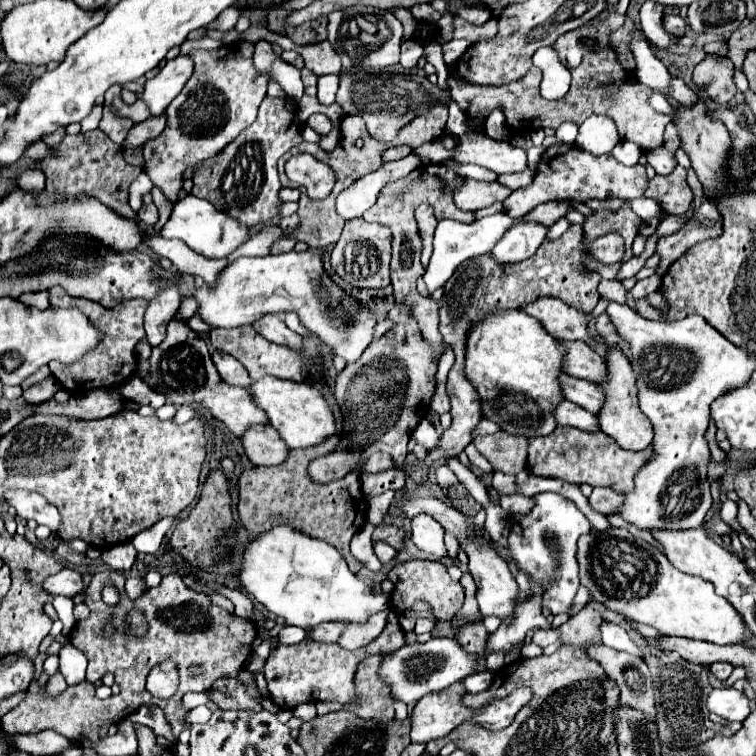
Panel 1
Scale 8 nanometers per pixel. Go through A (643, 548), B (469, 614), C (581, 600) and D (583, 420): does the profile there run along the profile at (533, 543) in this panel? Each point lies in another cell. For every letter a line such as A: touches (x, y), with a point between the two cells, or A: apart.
A: touches (576, 557)
B: apart
C: touches (573, 599)
D: apart

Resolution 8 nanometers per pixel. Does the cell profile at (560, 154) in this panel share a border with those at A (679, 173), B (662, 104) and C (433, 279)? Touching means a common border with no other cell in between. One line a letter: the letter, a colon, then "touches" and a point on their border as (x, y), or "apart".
A: touches (646, 188)
B: apart
C: touches (508, 215)

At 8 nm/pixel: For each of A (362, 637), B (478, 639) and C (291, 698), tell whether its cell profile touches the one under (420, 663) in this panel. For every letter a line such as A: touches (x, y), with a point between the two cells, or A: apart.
A: apart
B: touches (467, 652)
C: touches (395, 650)

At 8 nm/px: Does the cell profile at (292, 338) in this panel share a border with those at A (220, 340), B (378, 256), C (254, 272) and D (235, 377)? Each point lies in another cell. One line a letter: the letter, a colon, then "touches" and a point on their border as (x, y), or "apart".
A: touches (271, 340)
B: apart
C: touches (266, 313)
D: apart

